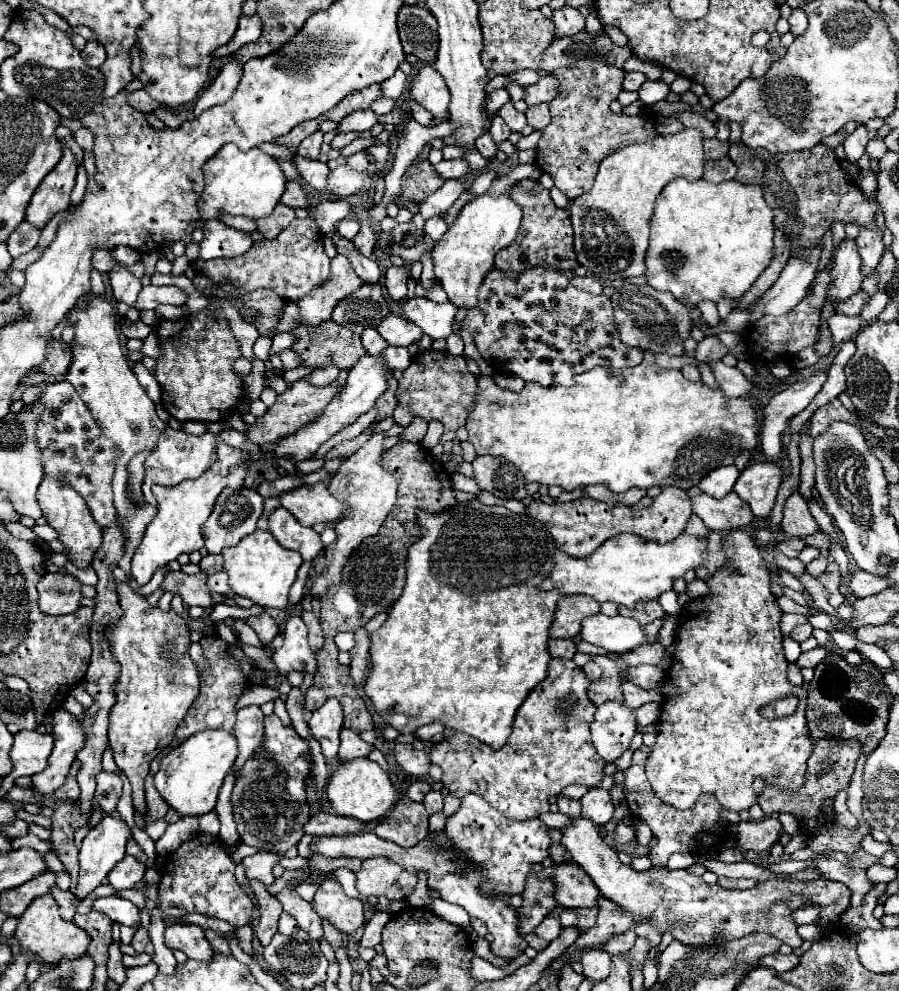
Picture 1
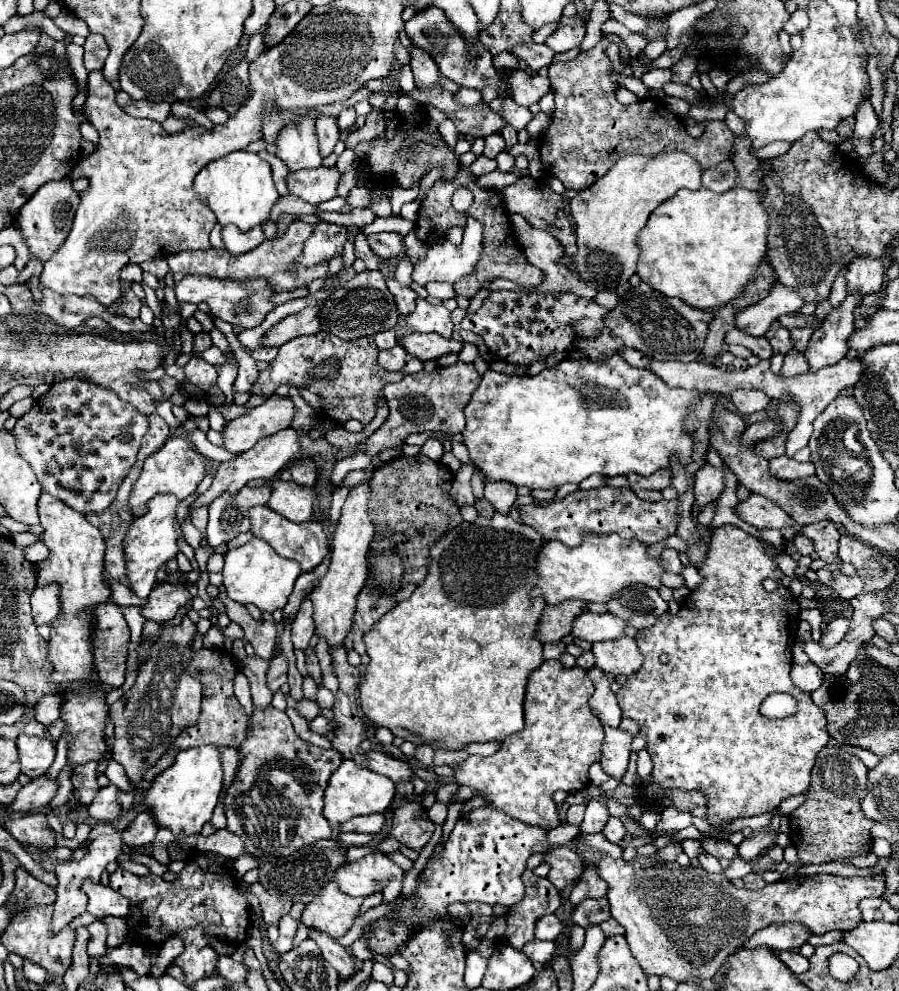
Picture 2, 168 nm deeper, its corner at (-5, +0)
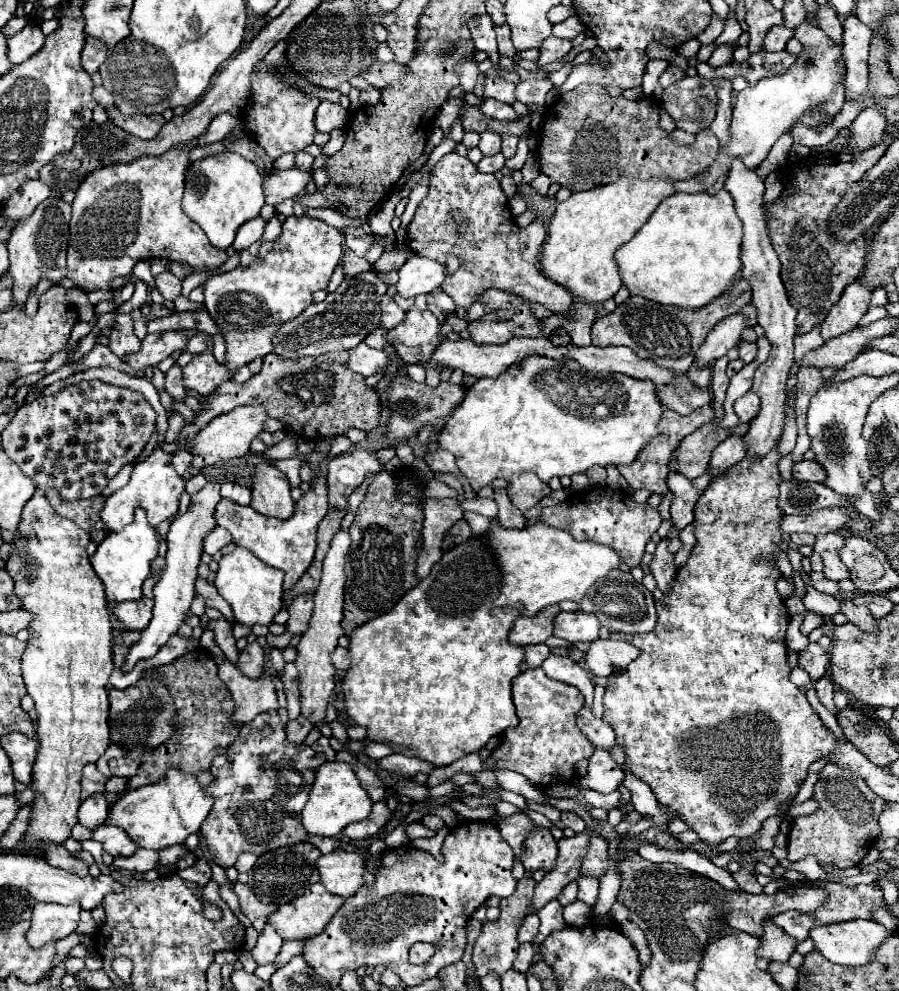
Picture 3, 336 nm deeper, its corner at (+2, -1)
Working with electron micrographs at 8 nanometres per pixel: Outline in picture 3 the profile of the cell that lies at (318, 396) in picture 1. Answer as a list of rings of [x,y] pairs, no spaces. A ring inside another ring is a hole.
[[[242,405],[242,407],[236,407],[236,409],[230,411],[230,413],[224,413],[224,415],[214,417],[214,419],[196,435],[194,447],[190,449],[190,453],[194,455],[194,459],[192,459],[190,465],[196,467],[196,469],[202,469],[202,467],[206,467],[206,465],[214,465],[214,463],[222,463],[222,461],[228,461],[228,459],[246,455],[252,439],[258,437],[258,433],[264,431],[266,419],[268,419],[268,413],[266,413],[264,407],[260,407],[260,405]]]

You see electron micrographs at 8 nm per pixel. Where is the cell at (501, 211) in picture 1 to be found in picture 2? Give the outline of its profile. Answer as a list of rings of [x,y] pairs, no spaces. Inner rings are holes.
[[[475,218],[467,220],[465,236],[461,246],[453,246],[449,240],[433,244],[425,258],[419,260],[413,268],[413,282],[425,286],[427,282],[457,282],[459,278],[471,274],[471,268],[479,260],[483,224]]]

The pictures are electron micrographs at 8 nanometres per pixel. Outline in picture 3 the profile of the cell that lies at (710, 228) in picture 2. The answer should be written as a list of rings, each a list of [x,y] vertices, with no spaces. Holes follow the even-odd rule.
[[[722,189],[716,195],[674,193],[652,213],[648,223],[616,251],[622,283],[632,295],[700,309],[722,295],[740,271],[742,223],[736,217],[732,195]]]

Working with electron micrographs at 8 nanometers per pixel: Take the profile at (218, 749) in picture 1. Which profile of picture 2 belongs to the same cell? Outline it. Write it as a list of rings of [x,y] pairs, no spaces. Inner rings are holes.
[[[199,746],[189,748],[177,754],[177,760],[171,768],[161,772],[145,796],[139,800],[153,814],[153,820],[159,828],[169,828],[173,836],[179,834],[199,834],[203,824],[211,820],[211,814],[219,802],[223,788],[223,768],[219,762],[217,746]]]

